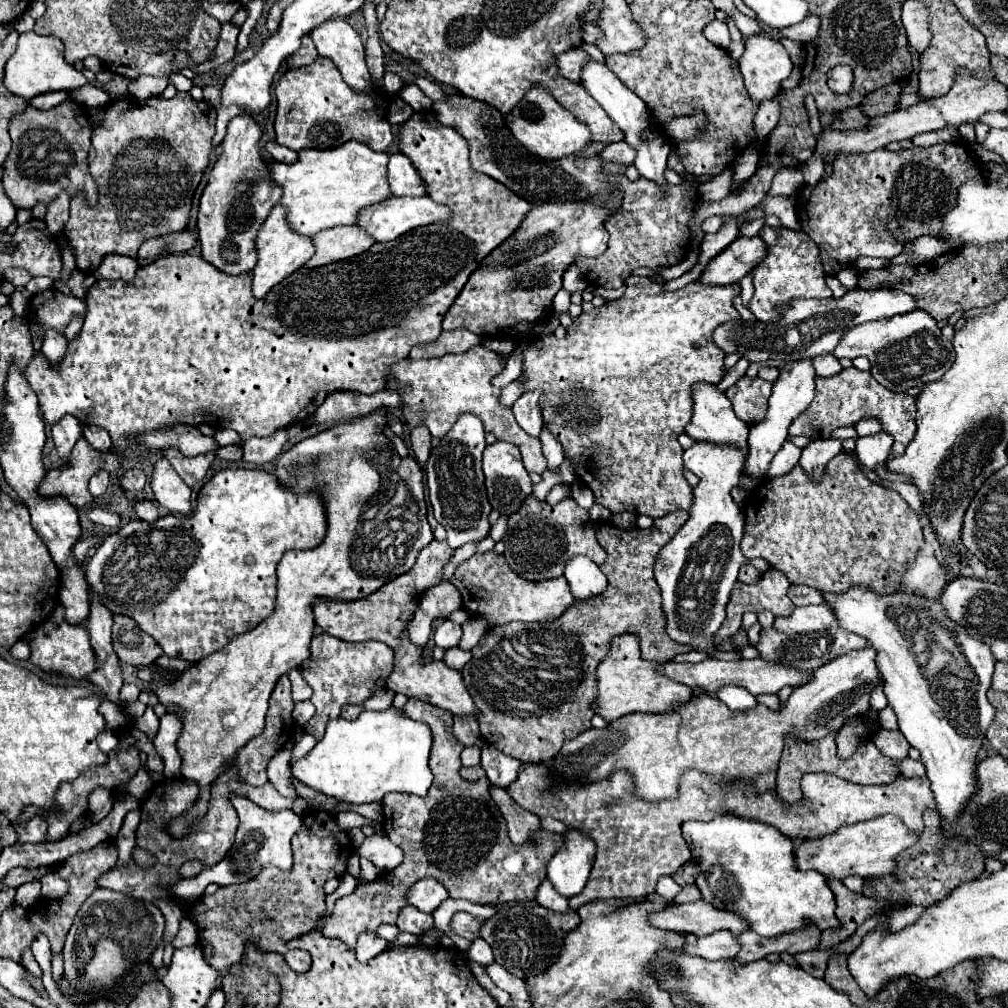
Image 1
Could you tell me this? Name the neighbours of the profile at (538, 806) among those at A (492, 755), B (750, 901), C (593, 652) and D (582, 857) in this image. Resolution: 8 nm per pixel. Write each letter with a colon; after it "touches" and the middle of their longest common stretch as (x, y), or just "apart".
A: touches (516, 778)
B: touches (735, 816)
C: touches (536, 762)
D: touches (594, 856)

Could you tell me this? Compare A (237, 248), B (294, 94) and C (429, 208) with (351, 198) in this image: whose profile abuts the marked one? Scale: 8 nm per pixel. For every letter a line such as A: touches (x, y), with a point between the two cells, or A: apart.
A: touches (274, 182)
B: touches (342, 144)
C: touches (370, 204)

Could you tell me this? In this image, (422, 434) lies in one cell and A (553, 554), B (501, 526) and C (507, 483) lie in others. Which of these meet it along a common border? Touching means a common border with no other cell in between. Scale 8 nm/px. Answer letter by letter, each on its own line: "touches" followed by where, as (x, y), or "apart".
A: apart
B: apart
C: apart

